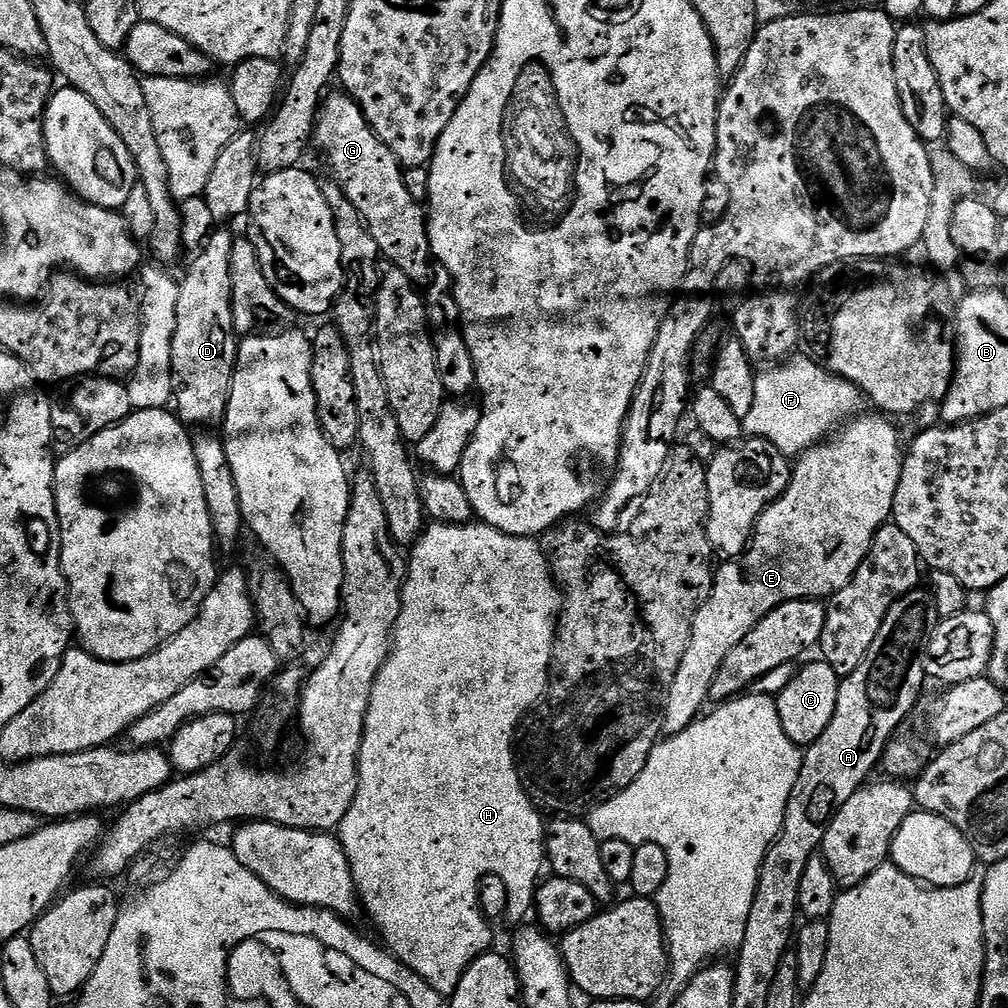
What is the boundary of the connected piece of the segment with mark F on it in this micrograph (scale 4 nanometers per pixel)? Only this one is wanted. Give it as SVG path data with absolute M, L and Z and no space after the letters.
M803 354L793 355L777 363L769 372L761 371L754 386L754 402L750 414L742 417L745 433L757 440L768 440L789 458L820 443L853 419L865 407L866 401L849 380L827 372Z

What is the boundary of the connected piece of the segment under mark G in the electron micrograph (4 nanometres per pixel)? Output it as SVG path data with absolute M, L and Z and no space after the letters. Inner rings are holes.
M332 90L323 97L316 117L315 147L324 151L332 167L335 183L350 198L354 210L364 219L381 257L398 266L414 282L429 279L434 257L428 237L428 218L421 201L410 198L404 168L394 154L376 137L356 101L343 90Z

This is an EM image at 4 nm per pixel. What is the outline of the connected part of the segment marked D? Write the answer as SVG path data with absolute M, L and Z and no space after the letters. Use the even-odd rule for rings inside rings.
M217 229L197 251L186 276L181 279L178 314L175 315L173 361L171 382L177 416L188 426L216 426L225 416L232 389L232 372L236 368L239 348L238 337L233 330L232 295L230 294L230 255L235 237L226 230Z

